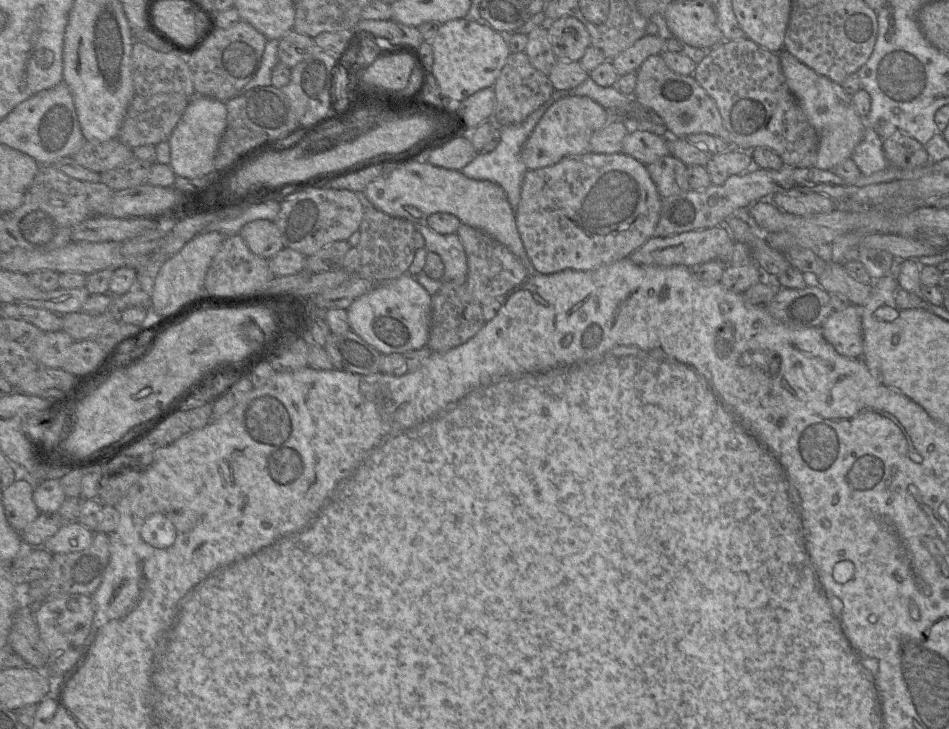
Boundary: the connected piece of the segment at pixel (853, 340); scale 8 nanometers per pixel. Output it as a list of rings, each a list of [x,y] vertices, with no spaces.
[[[850,305],[842,311],[834,311],[821,326],[824,338],[842,356],[862,358],[863,330],[862,307]]]

